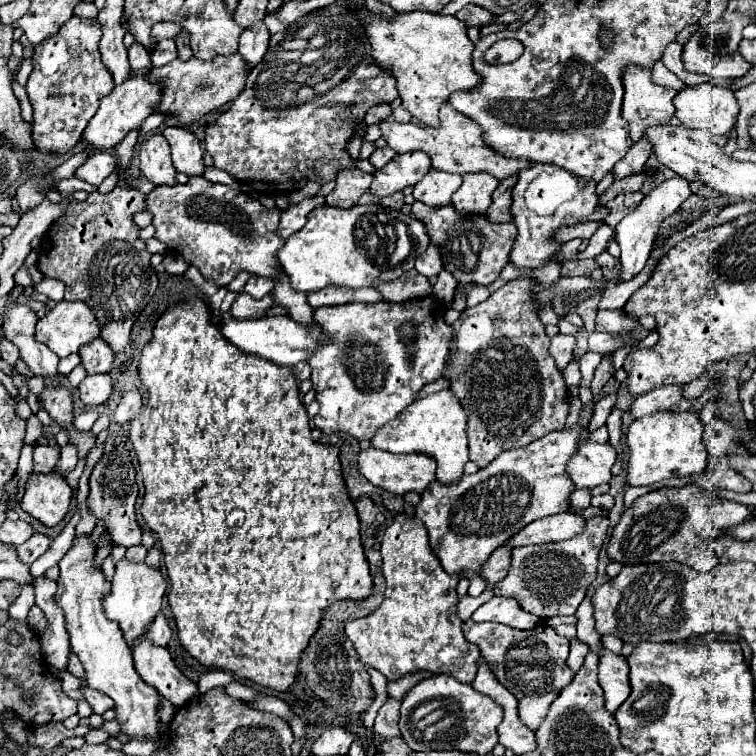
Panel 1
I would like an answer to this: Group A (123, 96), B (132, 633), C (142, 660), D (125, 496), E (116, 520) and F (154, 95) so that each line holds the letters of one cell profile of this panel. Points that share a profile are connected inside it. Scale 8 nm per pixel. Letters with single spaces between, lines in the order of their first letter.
A F
B
C
D E

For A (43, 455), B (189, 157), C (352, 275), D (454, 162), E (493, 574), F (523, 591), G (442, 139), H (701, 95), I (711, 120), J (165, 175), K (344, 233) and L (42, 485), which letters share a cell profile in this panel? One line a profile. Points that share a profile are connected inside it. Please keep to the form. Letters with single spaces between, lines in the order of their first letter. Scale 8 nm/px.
A
B
C K
D G
E
F
H I
J
L

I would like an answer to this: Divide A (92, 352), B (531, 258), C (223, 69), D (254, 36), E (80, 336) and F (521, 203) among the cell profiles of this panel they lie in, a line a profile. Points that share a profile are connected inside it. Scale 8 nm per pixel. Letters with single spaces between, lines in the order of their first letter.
A
B F
C
D
E

